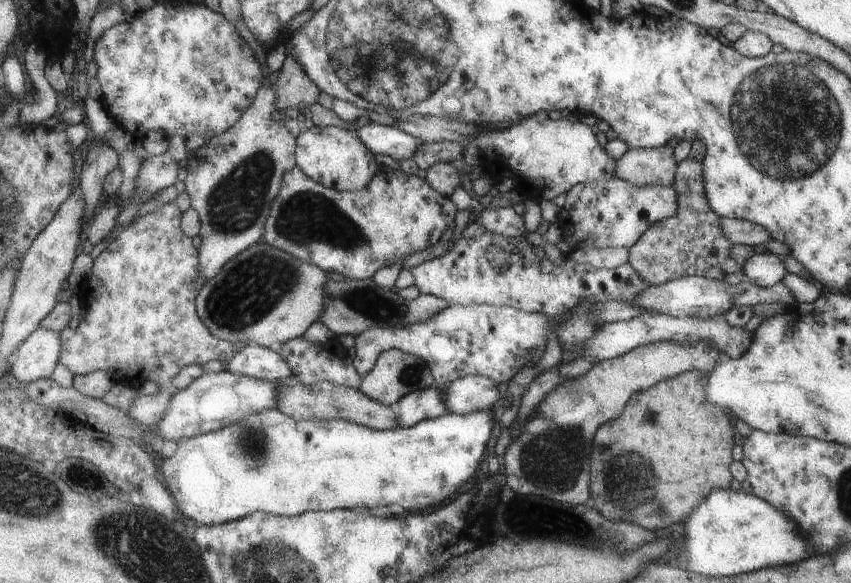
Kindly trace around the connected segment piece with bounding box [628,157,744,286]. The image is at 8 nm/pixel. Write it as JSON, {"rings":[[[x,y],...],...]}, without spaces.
{"rings":[[[689,157],[681,160],[671,186],[677,197],[676,215],[654,223],[628,249],[628,264],[648,286],[659,286],[689,275],[729,285],[740,283],[744,279],[744,266],[733,260],[731,256],[733,243],[724,236],[717,214],[708,206],[700,162]]]}

